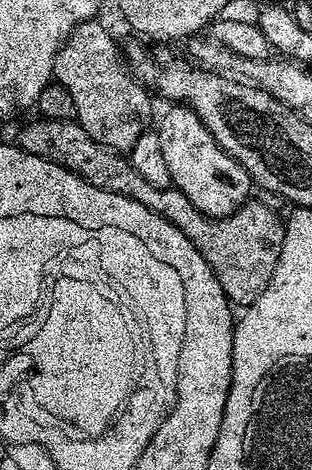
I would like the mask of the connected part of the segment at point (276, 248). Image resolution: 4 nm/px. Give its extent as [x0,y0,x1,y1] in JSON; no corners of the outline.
[17,118,285,306]

